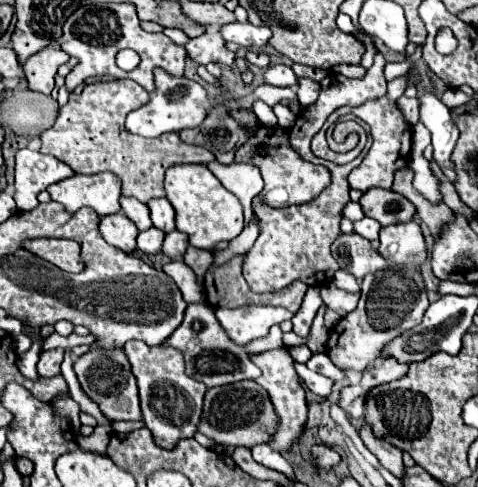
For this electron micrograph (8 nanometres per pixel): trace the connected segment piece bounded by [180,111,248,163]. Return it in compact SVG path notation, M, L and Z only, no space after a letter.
M208 111L204 123L194 129L182 129L180 139L188 145L206 147L220 163L232 163L236 149L248 139L248 133L240 131L240 125L228 119L224 111Z

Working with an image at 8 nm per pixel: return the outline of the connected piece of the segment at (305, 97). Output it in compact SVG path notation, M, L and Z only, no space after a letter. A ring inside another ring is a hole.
M300 79L298 81L298 99L302 107L308 107L316 101L316 95L320 93L320 85L312 79Z

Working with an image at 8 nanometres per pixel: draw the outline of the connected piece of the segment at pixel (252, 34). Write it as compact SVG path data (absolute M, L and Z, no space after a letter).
M230 23L230 25L222 25L220 27L220 35L226 41L232 41L240 47L262 47L268 43L270 39L270 29L268 27L256 27L252 23Z

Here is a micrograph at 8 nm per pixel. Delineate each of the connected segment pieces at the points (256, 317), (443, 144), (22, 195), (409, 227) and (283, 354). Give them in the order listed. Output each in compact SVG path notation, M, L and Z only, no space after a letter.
M246 305L240 309L216 309L216 319L228 333L228 337L238 343L246 345L256 337L264 337L274 323L290 319L292 313L282 307L268 307L268 305Z
M424 89L418 97L420 101L420 123L432 133L432 147L434 147L434 161L440 169L448 167L454 169L452 151L460 137L458 125L450 117L450 109L428 89Z
M20 149L16 153L16 193L14 201L18 211L32 211L38 207L38 193L48 185L72 177L74 171L52 155L44 155L32 149Z
M416 221L382 227L378 251L394 265L412 265L416 269L420 269L430 255L422 229Z
M278 347L278 349L272 349L272 351L258 353L258 355L250 355L250 359L262 371L262 375L254 381L268 391L270 401L272 401L274 411L276 411L276 417L278 417L278 427L272 433L268 445L278 453L288 451L296 441L300 441L300 437L306 431L306 421L308 421L306 393L304 393L304 385L302 385L298 373L296 373L296 369L294 369L294 359L290 357L286 347Z

